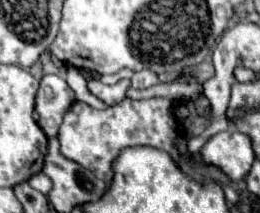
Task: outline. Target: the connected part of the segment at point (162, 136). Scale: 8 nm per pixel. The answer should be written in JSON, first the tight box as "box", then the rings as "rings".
{"box":[59,98,181,184],"rings":[[[125,98],[121,104],[105,110],[91,108],[85,102],[75,102],[65,114],[63,124],[59,128],[61,154],[91,170],[97,178],[103,178],[103,182],[107,184],[111,184],[113,180],[113,162],[123,148],[153,146],[165,150],[175,160],[175,164],[181,166],[181,154],[175,146],[175,140],[179,136],[179,124],[175,120],[173,106],[173,100],[169,98],[149,98],[139,102]]]}

